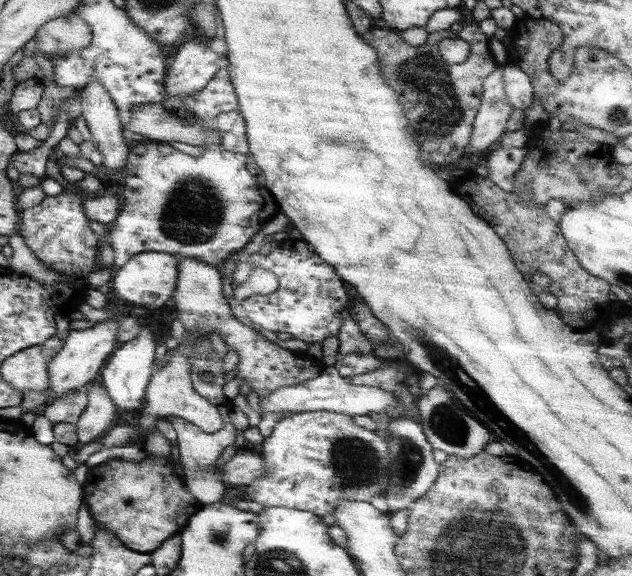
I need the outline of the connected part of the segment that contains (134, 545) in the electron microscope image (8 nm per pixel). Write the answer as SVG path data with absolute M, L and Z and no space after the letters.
M150 453L131 463L110 459L88 467L83 484L83 503L98 525L121 540L121 543L138 554L150 554L164 540L178 535L188 519L203 504L186 489L177 461L153 457Z

